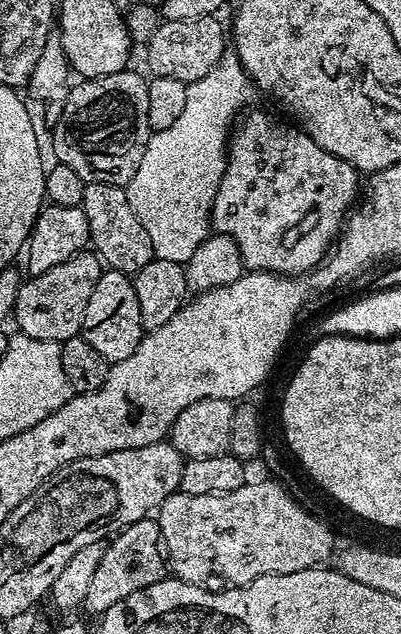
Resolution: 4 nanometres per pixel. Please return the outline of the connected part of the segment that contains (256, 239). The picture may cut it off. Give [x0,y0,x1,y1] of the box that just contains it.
[212,110,359,274]

